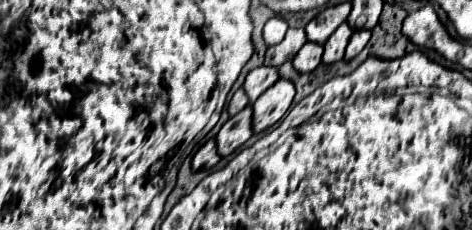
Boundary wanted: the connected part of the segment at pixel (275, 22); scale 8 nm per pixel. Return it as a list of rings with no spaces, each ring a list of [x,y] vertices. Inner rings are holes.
[[[273,16],[265,28],[263,28],[263,38],[265,38],[265,44],[267,46],[273,46],[273,44],[279,44],[283,40],[287,32],[287,22],[281,18],[281,16]]]

